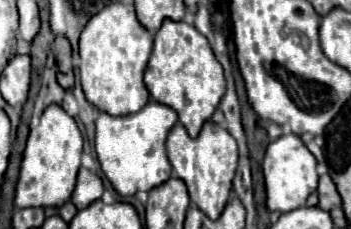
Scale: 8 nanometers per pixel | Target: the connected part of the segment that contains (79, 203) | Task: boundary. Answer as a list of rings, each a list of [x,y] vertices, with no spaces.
[[[81,167],[75,191],[71,195],[71,203],[77,209],[85,209],[93,201],[101,199],[101,195],[103,195],[103,183],[101,183],[101,179],[95,173],[91,173],[85,167]]]

